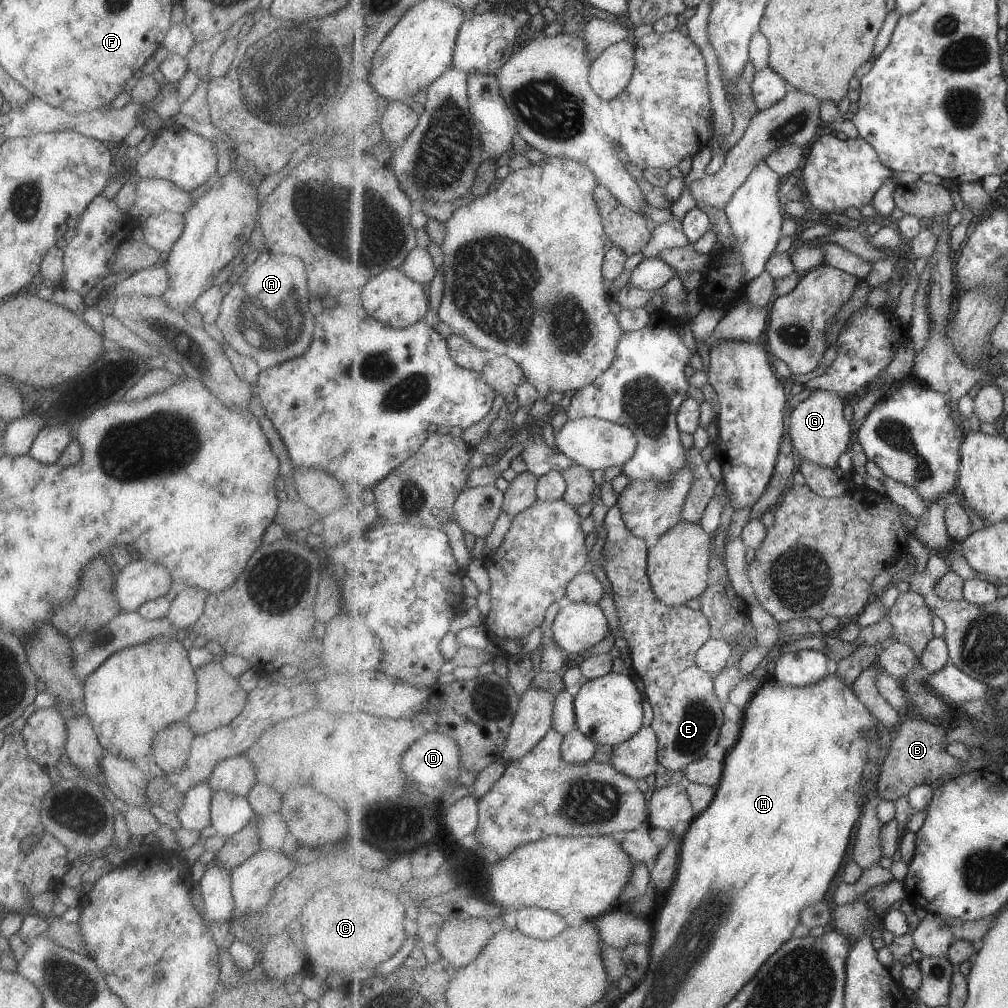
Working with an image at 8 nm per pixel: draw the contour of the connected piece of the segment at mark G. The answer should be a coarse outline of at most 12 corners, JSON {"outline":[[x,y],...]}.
{"outline":[[835,390],[793,409],[788,433],[800,462],[837,468],[856,439]]}

